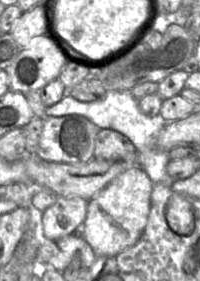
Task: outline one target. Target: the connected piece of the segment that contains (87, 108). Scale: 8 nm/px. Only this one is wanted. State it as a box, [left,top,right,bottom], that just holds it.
[44,91,174,187]

